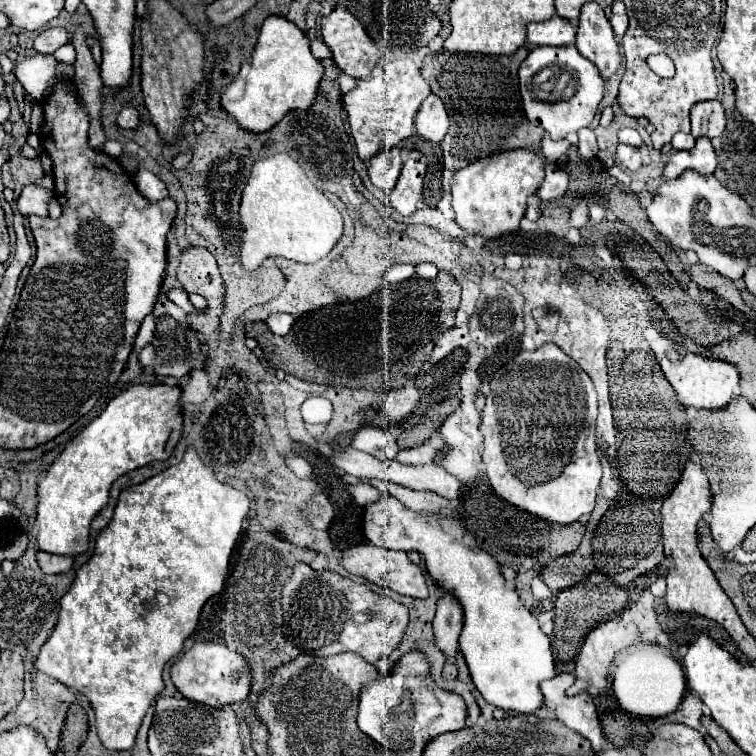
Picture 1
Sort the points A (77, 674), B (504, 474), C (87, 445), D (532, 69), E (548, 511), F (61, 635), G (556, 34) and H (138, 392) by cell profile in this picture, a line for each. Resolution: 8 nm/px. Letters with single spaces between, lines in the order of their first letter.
A F
B E
C H
D
G

